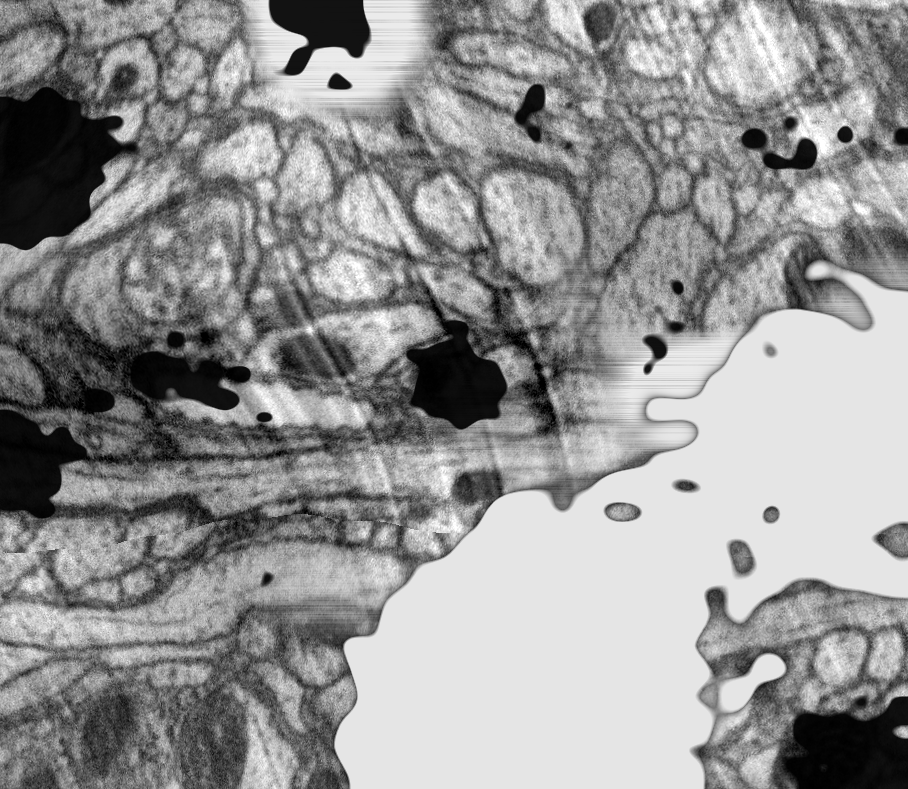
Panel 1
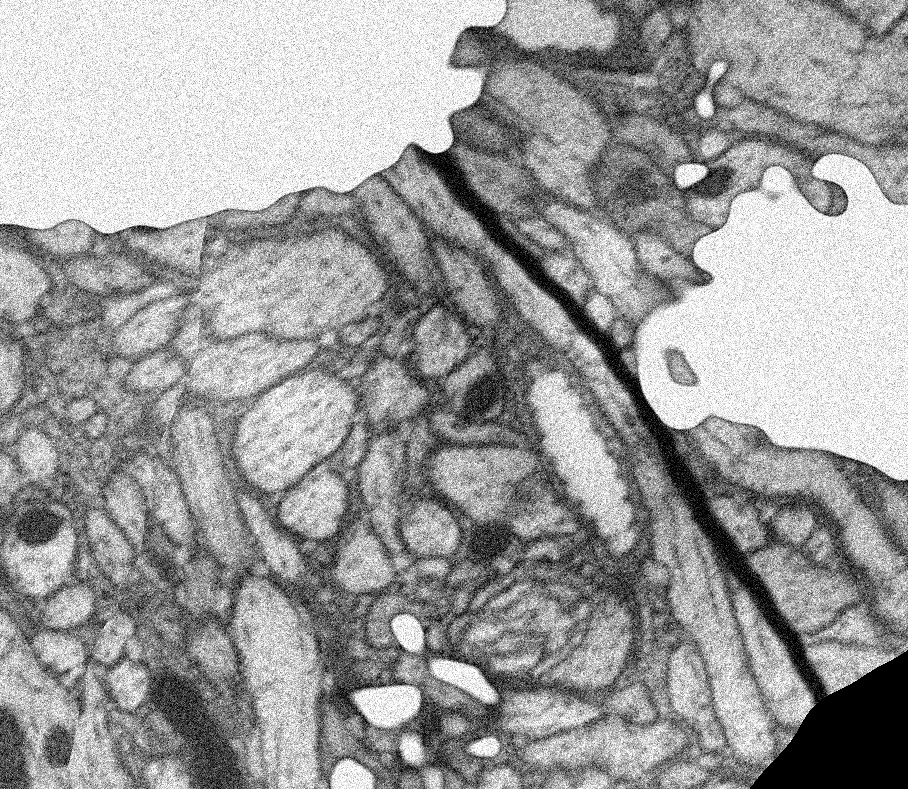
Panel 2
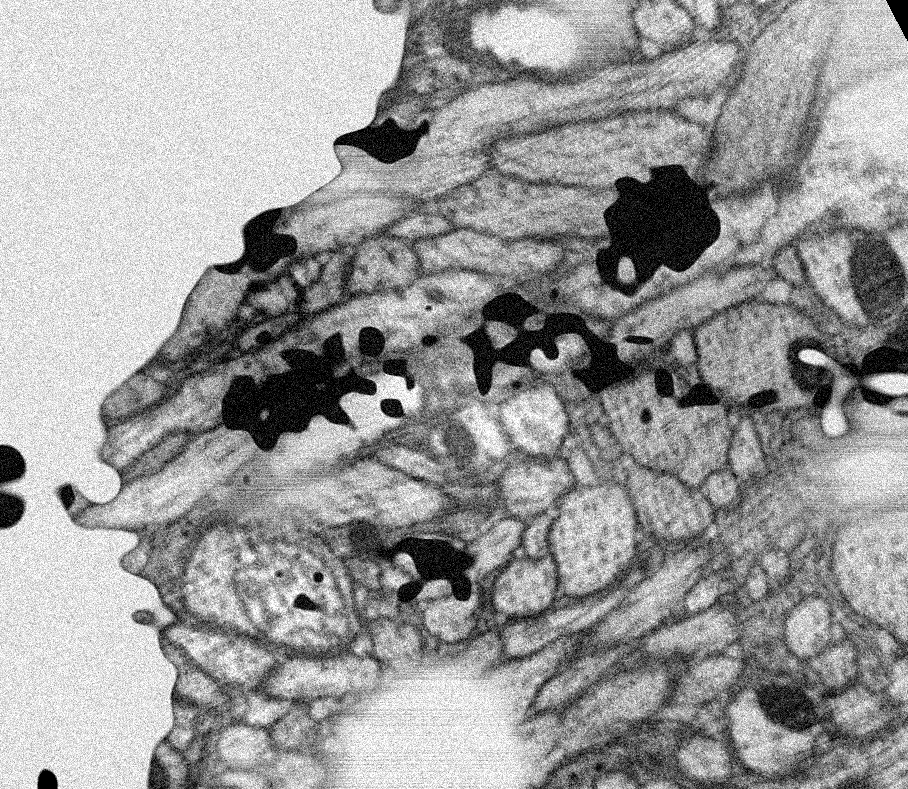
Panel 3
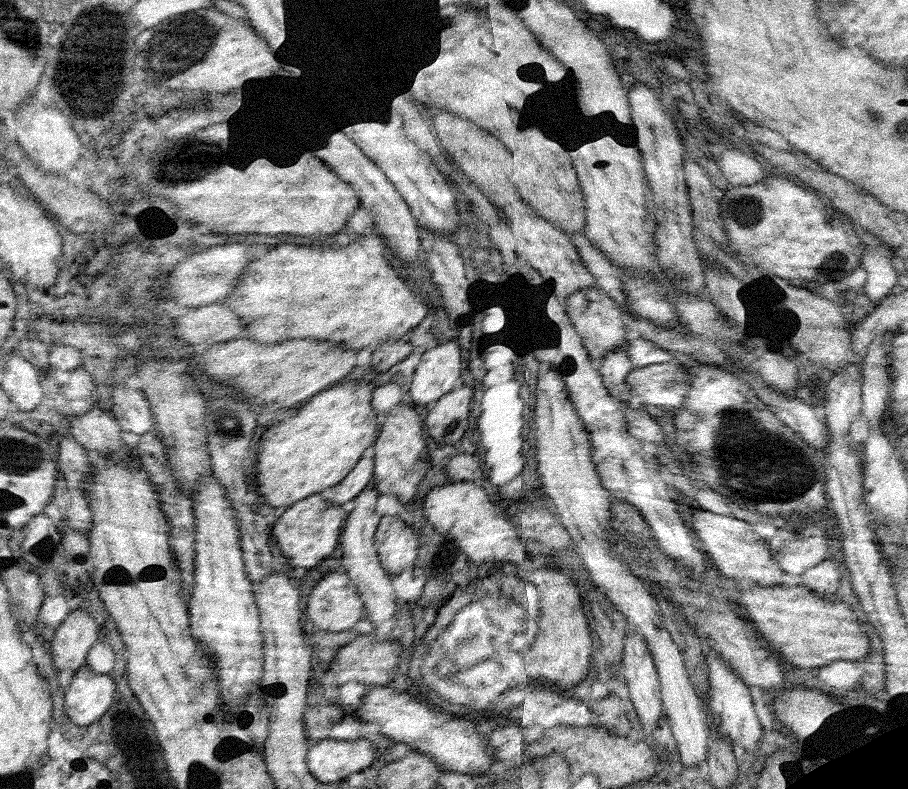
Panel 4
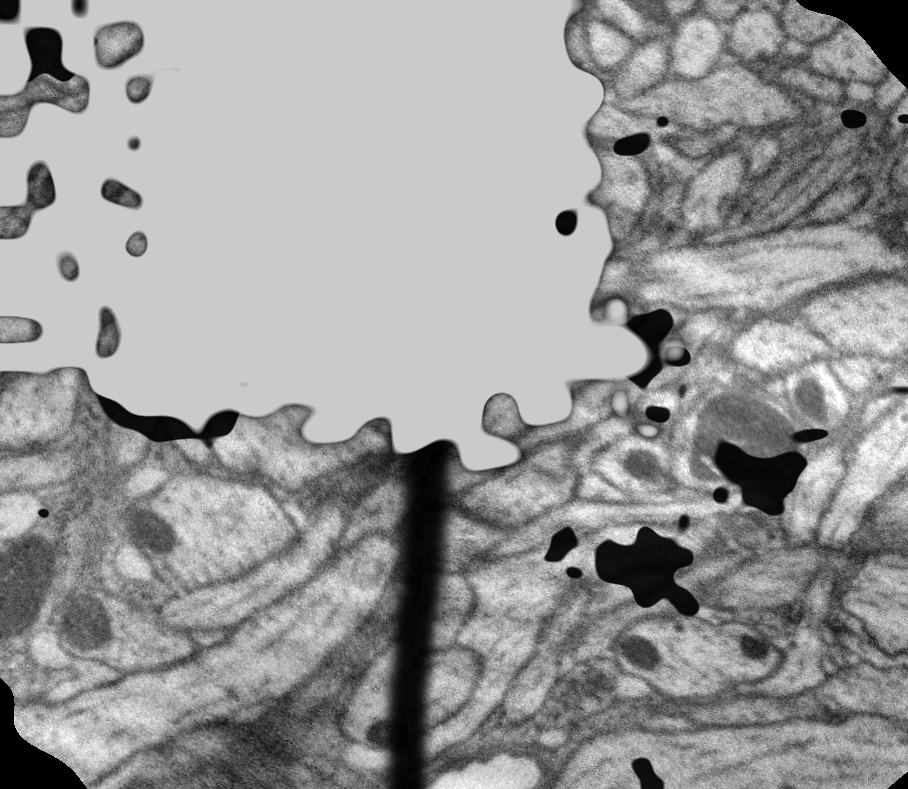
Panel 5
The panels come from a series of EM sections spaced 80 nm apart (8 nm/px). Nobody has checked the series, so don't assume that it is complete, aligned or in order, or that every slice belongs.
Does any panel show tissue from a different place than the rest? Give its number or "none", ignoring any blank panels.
none

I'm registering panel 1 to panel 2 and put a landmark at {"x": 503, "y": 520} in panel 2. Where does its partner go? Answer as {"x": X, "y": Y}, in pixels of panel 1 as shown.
{"x": 308, "y": 332}

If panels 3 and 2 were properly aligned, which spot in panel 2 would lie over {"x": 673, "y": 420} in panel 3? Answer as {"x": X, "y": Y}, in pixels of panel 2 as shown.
{"x": 306, "y": 270}

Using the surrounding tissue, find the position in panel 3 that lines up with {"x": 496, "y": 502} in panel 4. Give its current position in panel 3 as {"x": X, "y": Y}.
{"x": 329, "y": 462}

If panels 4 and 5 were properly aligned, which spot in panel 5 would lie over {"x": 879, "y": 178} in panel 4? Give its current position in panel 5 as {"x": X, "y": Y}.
{"x": 779, "y": 737}

